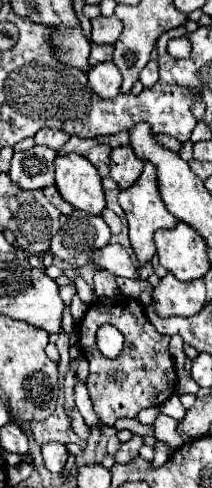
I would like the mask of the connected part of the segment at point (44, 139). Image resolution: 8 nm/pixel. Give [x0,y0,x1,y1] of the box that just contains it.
[34,129,68,151]

